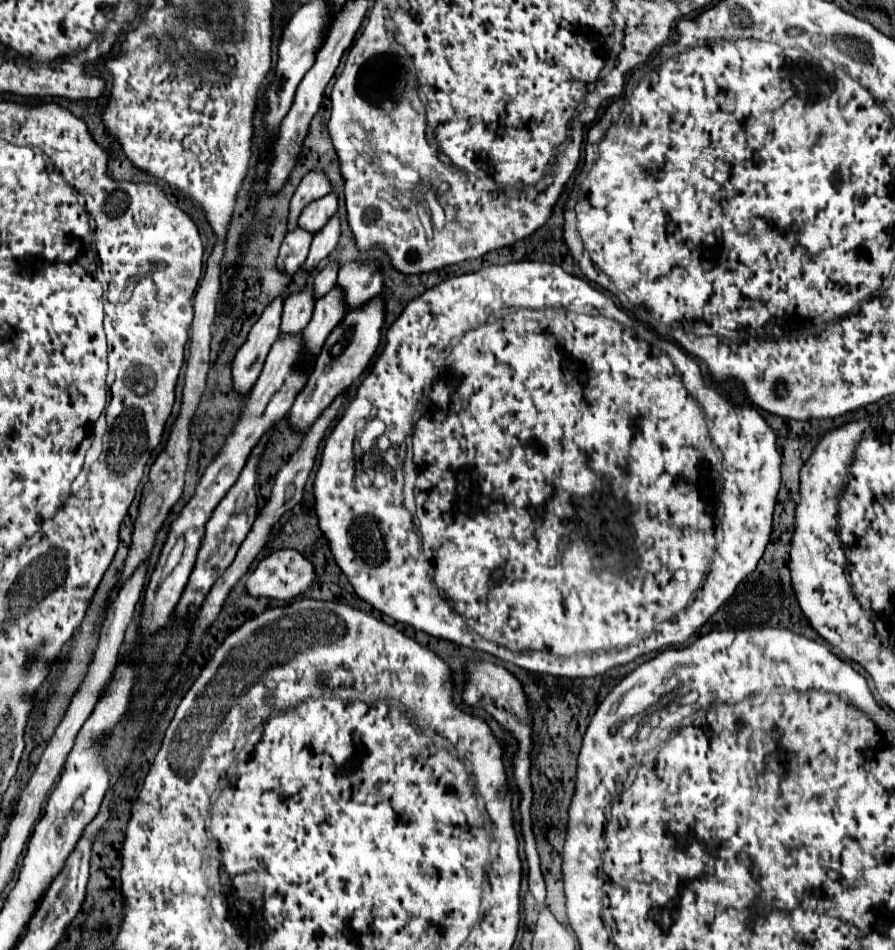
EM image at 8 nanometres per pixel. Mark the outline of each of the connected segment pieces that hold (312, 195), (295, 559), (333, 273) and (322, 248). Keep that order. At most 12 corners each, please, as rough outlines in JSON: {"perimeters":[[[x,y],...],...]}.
{"perimeters":[[[321,171],[305,175],[291,199],[287,231],[297,227],[305,205],[331,191]],[[295,549],[265,557],[247,579],[253,597],[291,601],[315,581]],[[333,263],[313,277],[313,299],[335,285],[339,265]],[[335,215],[311,243],[303,263],[305,273],[335,249],[339,239],[339,217]]]}

